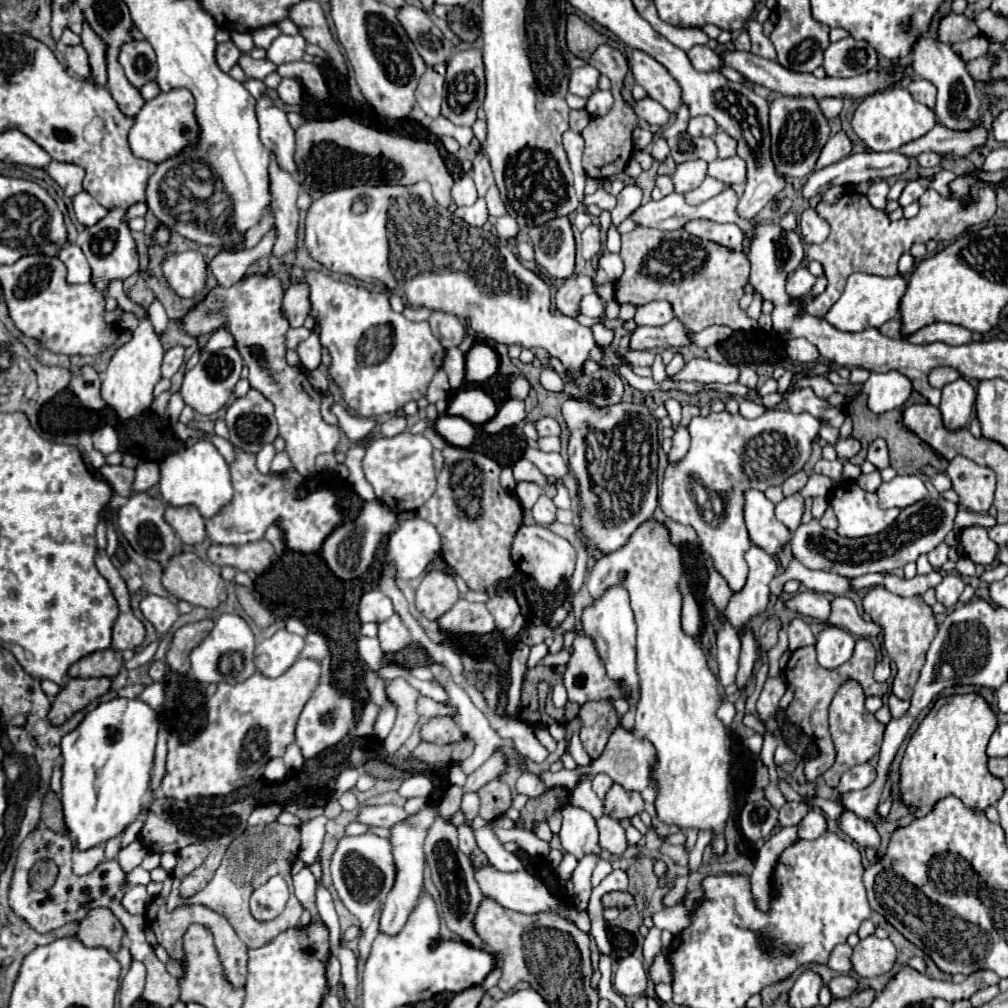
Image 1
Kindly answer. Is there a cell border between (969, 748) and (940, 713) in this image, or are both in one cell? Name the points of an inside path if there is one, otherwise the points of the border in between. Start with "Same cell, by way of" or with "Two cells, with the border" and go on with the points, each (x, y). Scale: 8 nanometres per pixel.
Same cell, by way of (955, 729)

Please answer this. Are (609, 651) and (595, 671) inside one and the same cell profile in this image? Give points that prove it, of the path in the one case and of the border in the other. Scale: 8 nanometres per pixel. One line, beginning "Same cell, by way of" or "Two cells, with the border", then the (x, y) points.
Two cells, with the border (587, 635), (590, 638), (591, 644), (595, 645), (599, 656), (603, 659), (608, 677), (621, 683)

